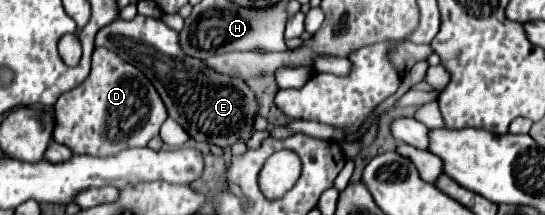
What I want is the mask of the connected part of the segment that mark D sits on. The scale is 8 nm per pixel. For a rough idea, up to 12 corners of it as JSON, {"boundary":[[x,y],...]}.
{"boundary":[[113,50],[55,102],[55,142],[109,156],[167,120],[155,86]]}

